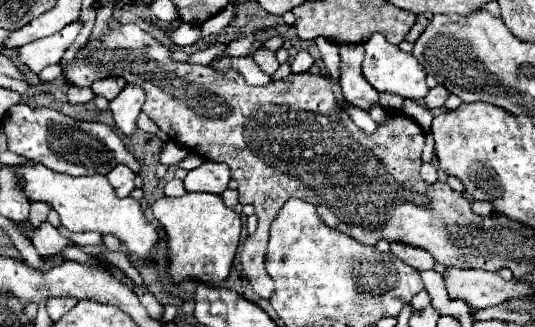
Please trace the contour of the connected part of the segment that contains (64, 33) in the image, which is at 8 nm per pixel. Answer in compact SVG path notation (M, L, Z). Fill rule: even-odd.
M73 22L53 36L47 36L43 40L35 40L31 44L21 46L19 56L17 56L19 64L25 64L35 74L39 74L49 64L59 64L65 50L77 38L79 30L81 30L81 22Z

